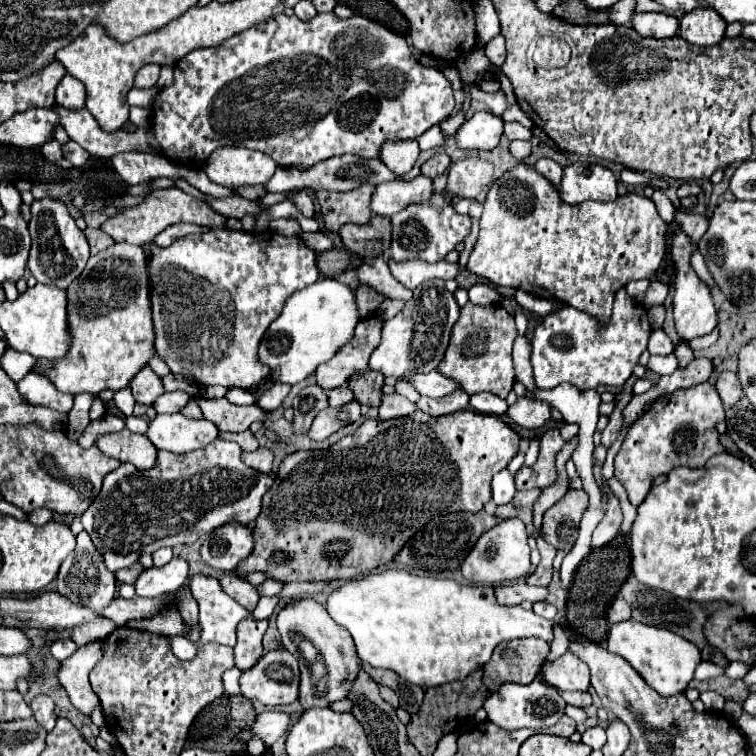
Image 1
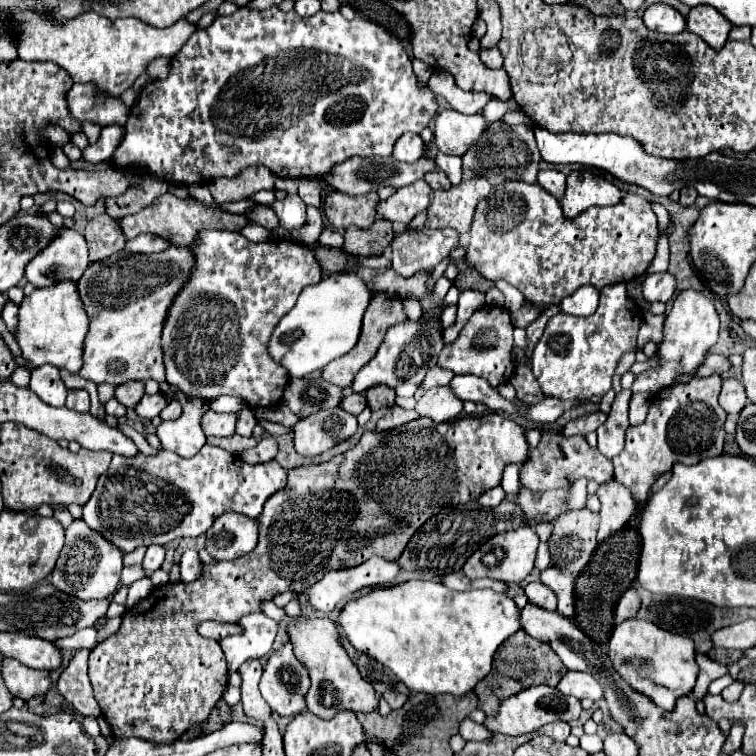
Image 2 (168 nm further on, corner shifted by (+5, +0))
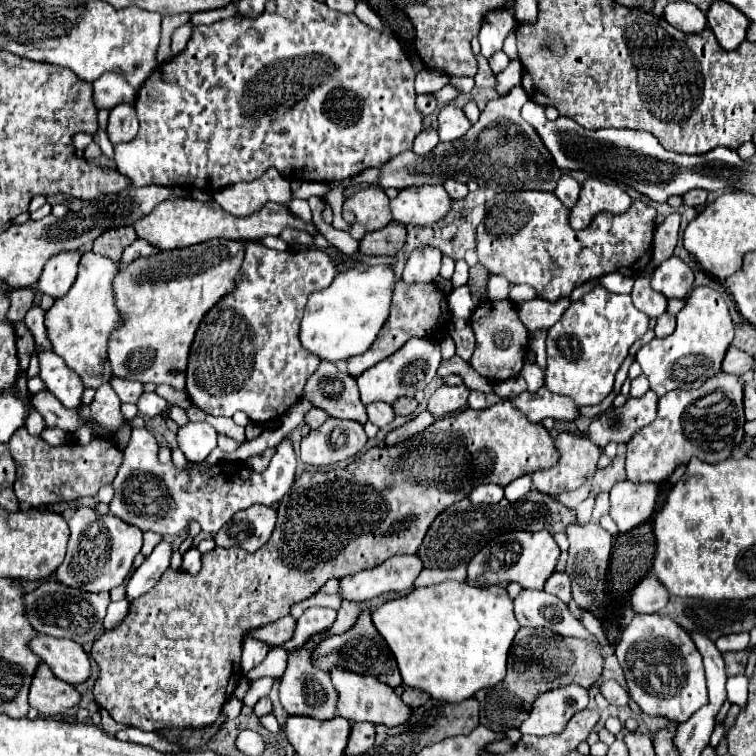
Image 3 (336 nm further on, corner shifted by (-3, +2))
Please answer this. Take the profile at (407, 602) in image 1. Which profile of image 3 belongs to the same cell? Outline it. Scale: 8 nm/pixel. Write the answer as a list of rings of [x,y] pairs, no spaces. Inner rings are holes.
[[[442,582],[436,586],[414,588],[410,594],[382,604],[372,612],[372,622],[388,642],[406,686],[424,690],[436,700],[462,702],[472,698],[478,690],[490,688],[504,680],[506,662],[512,640],[520,624],[512,610],[512,600],[502,586],[470,586],[466,582]]]

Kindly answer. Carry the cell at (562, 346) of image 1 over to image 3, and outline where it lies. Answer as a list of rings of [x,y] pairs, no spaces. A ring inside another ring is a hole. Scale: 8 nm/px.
[[[596,286],[592,292],[582,296],[582,300],[576,300],[570,304],[570,308],[564,312],[564,316],[548,330],[546,336],[546,350],[548,350],[548,368],[544,384],[548,390],[556,394],[566,394],[574,398],[580,406],[594,406],[600,404],[614,388],[614,378],[618,368],[628,356],[630,346],[642,338],[648,330],[648,316],[634,308],[632,298],[628,294],[612,294],[604,286]]]

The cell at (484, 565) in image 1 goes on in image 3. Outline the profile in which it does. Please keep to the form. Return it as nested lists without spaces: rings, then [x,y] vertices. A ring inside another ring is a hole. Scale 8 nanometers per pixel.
[[[542,530],[542,532],[506,532],[500,534],[498,538],[490,540],[468,564],[468,582],[474,586],[482,584],[508,584],[508,582],[518,582],[522,588],[534,588],[534,590],[544,590],[546,578],[554,572],[556,564],[560,558],[560,548],[554,542],[552,534]]]

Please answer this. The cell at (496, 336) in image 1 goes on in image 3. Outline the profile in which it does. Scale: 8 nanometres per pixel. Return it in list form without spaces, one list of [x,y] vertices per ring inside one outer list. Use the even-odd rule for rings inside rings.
[[[488,300],[474,310],[470,324],[476,334],[476,350],[472,354],[470,366],[484,378],[492,382],[502,382],[516,376],[516,360],[518,360],[518,374],[520,374],[524,364],[524,352],[528,346],[528,330],[520,322],[516,306],[510,304],[510,300],[498,300],[498,302]]]

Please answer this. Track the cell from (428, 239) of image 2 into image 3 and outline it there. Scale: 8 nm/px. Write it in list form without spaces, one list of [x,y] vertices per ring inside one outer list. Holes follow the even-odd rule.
[[[424,246],[424,248],[416,248],[402,272],[402,280],[406,284],[416,284],[416,282],[434,282],[434,278],[440,272],[440,260],[442,254],[436,248]]]

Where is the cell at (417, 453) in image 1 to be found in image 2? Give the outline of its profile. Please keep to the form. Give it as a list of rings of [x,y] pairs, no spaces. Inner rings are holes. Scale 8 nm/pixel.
[[[490,412],[486,416],[456,418],[446,424],[418,418],[390,432],[364,430],[360,442],[348,452],[322,464],[304,464],[288,470],[288,486],[282,492],[274,492],[258,516],[260,540],[250,554],[232,562],[204,564],[204,574],[196,582],[156,586],[144,602],[126,610],[118,632],[90,652],[88,676],[112,736],[140,736],[142,740],[154,740],[154,744],[172,744],[192,724],[208,718],[228,686],[228,666],[219,643],[196,632],[202,620],[236,622],[244,614],[258,612],[260,602],[276,592],[300,592],[318,582],[326,568],[352,568],[372,556],[396,560],[412,534],[434,512],[450,504],[476,502],[482,492],[500,484],[506,464],[522,464],[526,458],[528,444],[522,426]]]

